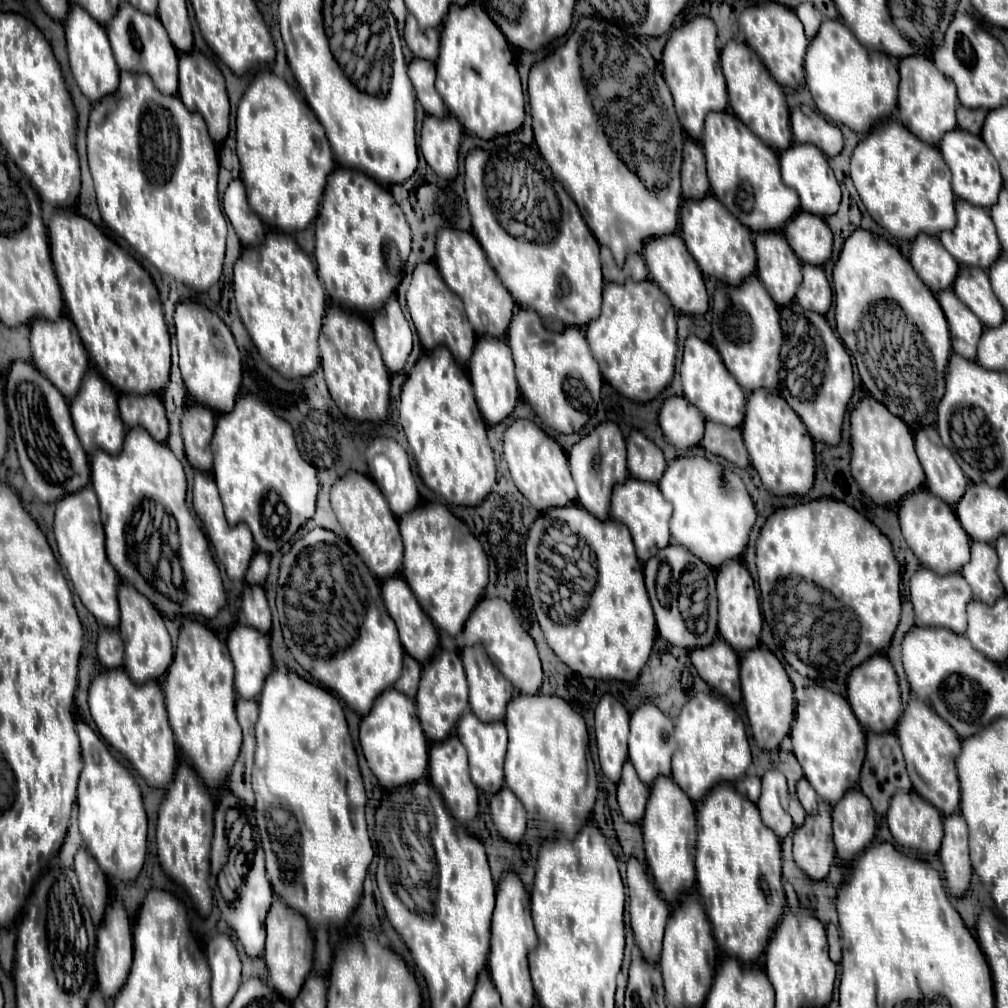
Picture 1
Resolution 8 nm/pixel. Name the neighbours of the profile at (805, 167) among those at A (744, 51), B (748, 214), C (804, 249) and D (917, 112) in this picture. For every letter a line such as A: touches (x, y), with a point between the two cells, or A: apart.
A: touches (786, 147)
B: touches (786, 183)
C: touches (811, 213)
D: apart

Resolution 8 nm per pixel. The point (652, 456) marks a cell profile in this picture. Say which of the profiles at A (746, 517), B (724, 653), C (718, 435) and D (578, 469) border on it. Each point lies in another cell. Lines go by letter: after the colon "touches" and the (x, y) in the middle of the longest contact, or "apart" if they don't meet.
A: touches (663, 473)
B: apart
C: apart
D: touches (626, 456)

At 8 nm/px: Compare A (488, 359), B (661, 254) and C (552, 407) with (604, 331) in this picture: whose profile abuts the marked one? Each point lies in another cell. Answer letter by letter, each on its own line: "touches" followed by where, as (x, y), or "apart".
A: apart
B: touches (671, 304)
C: touches (592, 355)

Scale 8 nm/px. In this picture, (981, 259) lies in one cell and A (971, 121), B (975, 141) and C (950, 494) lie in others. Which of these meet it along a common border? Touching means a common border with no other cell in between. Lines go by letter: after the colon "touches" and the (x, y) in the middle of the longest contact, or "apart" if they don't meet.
A: apart
B: touches (972, 203)
C: apart

